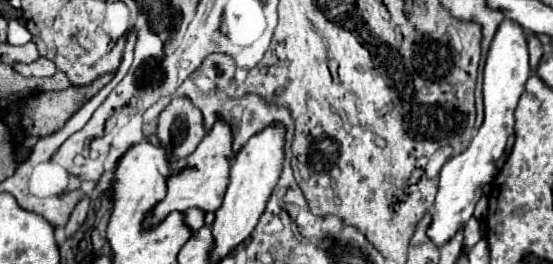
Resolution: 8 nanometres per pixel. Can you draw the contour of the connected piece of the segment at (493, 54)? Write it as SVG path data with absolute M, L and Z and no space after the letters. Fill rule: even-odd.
M504 19L490 43L490 51L484 65L484 123L470 141L468 149L448 159L440 171L440 189L432 209L432 223L428 227L430 239L442 247L458 227L464 227L474 213L476 201L482 197L482 187L492 183L498 175L496 161L506 149L508 137L514 133L514 109L530 77L526 31L516 21Z

